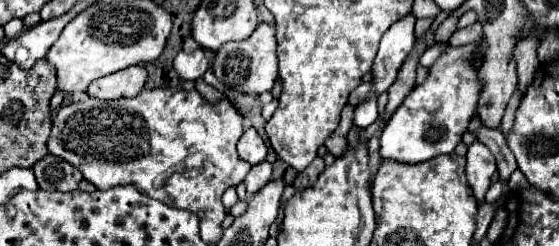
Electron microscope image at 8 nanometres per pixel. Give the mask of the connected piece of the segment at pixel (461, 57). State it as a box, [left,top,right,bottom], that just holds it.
[381,45,479,163]

